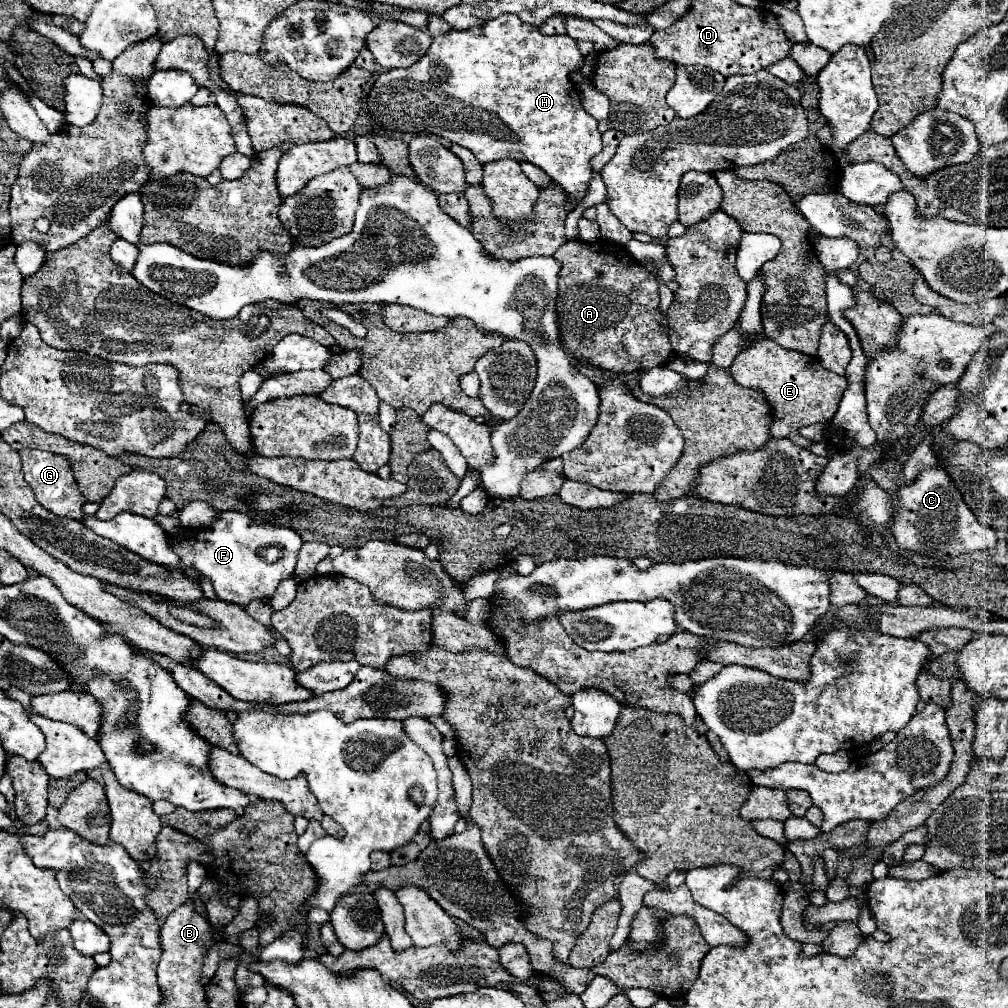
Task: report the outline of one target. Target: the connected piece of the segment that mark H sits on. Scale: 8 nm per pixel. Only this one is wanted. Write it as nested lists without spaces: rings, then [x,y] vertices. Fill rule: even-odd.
[[[500,14],[498,18],[488,20],[482,28],[468,28],[464,32],[450,30],[448,36],[432,38],[432,46],[426,56],[422,56],[416,64],[380,74],[368,94],[366,108],[370,120],[372,110],[402,110],[400,118],[388,120],[388,126],[378,128],[388,132],[434,134],[438,138],[446,138],[448,142],[468,148],[480,164],[500,158],[530,162],[542,168],[564,188],[568,196],[566,202],[574,210],[584,200],[594,174],[588,162],[600,152],[602,146],[598,122],[584,112],[578,90],[568,78],[572,70],[580,70],[582,66],[584,56],[570,36],[542,36],[536,26],[522,22],[516,14]],[[430,82],[440,84],[440,88],[426,88]]]

